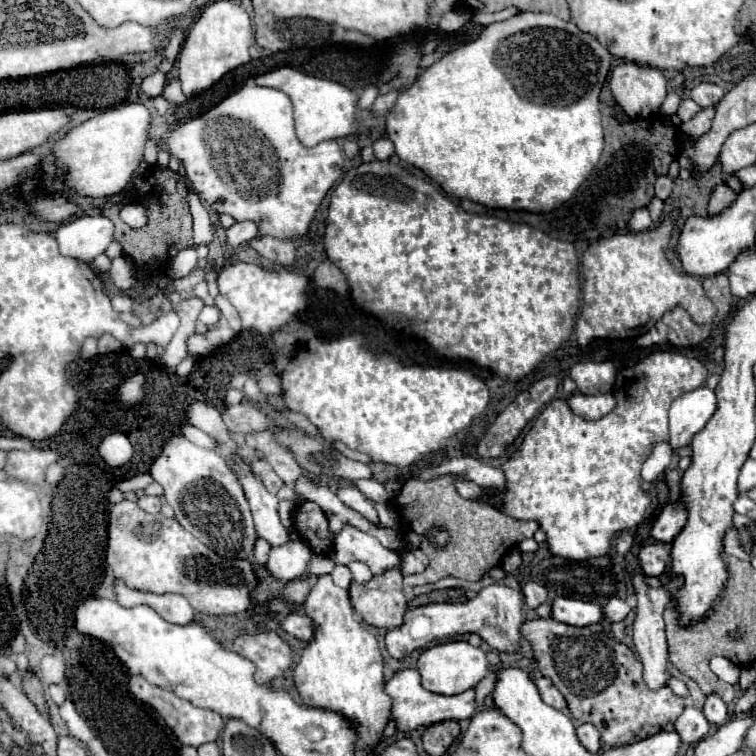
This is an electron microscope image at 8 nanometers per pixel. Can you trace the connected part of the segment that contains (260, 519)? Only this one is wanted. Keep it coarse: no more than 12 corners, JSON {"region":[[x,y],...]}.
{"region":[[241,459],[235,471],[249,501],[259,537],[271,545],[289,541],[277,515],[277,495]]}

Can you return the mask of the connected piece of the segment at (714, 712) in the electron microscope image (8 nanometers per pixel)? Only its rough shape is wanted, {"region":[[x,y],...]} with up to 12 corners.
{"region":[[709,695],[703,715],[713,729],[729,721],[729,707]]}

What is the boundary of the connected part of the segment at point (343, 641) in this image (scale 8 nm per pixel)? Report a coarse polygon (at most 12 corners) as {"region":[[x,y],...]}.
{"region":[[329,575],[305,601],[301,701],[377,745],[391,713],[375,635]]}

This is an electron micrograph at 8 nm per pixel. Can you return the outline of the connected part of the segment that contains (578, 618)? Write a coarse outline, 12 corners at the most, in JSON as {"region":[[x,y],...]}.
{"region":[[557,597],[553,617],[585,627],[603,621],[597,603]]}

